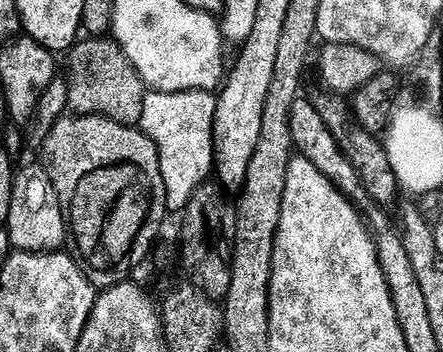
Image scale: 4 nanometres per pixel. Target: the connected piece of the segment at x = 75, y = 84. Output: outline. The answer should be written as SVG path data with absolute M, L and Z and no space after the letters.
M84 38L71 49L72 73L68 76L69 113L78 116L104 116L108 120L132 122L142 103L140 75L132 69L120 45L112 38Z

